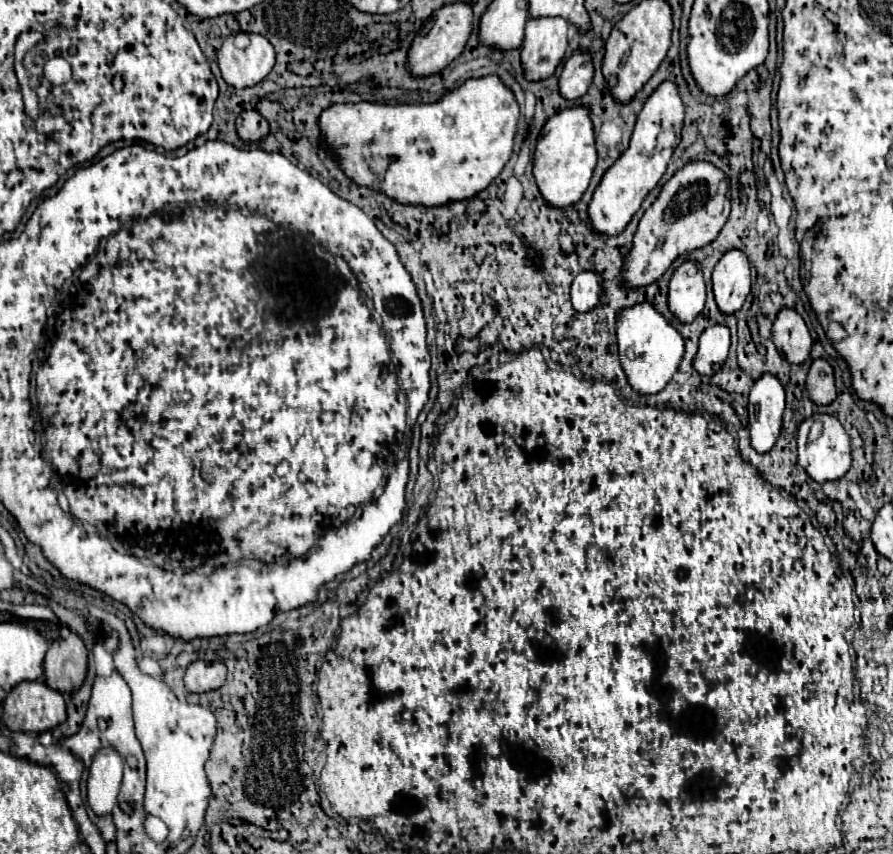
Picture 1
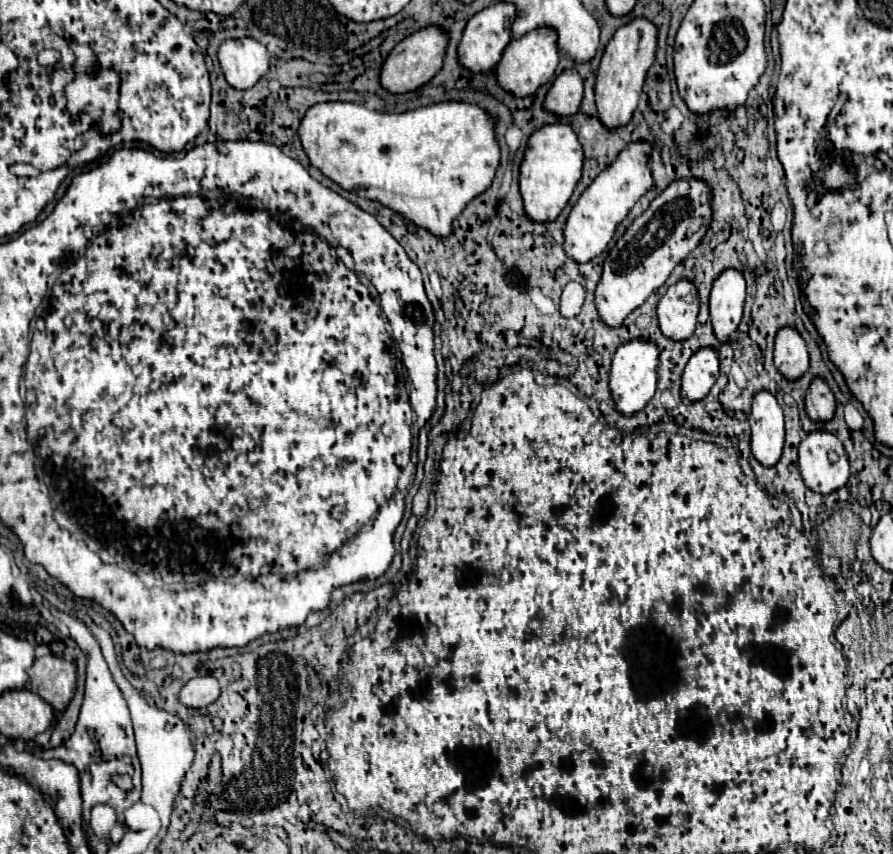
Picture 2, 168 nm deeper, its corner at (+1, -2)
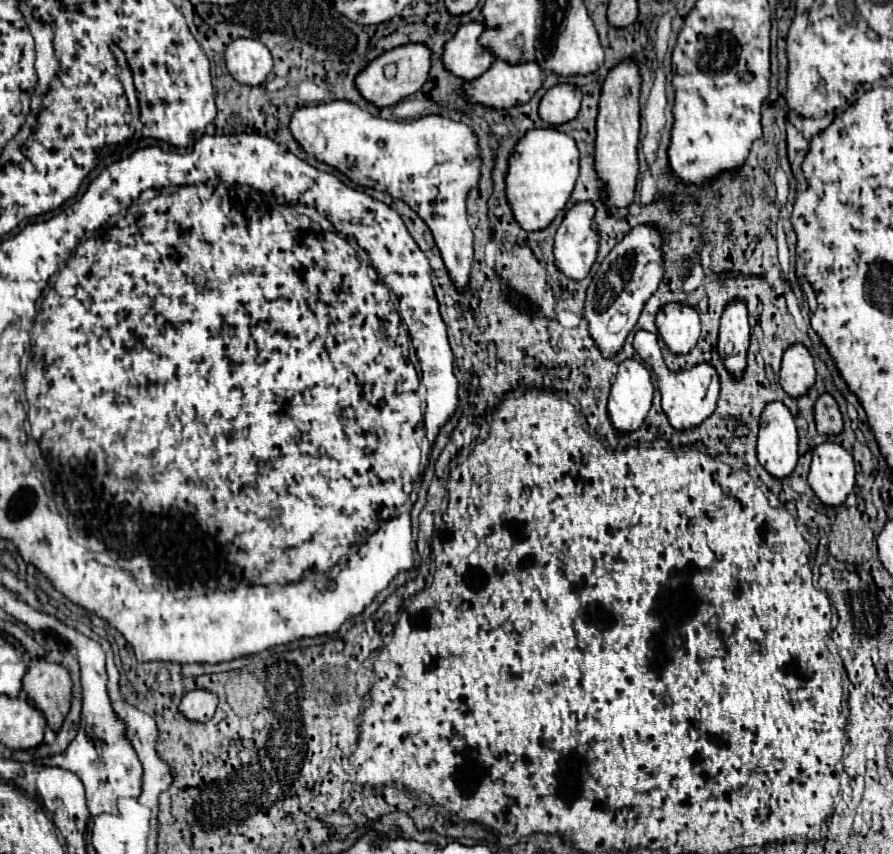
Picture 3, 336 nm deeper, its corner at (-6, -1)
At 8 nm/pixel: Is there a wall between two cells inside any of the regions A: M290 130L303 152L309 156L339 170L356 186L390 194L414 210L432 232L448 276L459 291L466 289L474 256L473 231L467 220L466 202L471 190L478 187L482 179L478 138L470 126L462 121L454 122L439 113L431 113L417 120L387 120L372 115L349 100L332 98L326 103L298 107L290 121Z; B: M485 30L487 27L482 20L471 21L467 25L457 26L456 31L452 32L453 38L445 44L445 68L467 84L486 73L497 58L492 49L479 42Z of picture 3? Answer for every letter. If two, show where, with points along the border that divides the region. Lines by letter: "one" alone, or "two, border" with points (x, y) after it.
A: one
B: one

